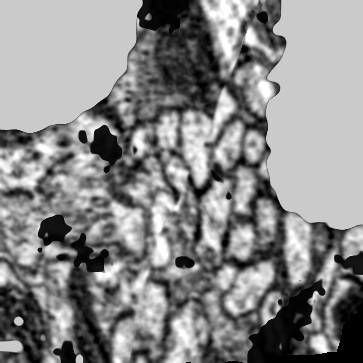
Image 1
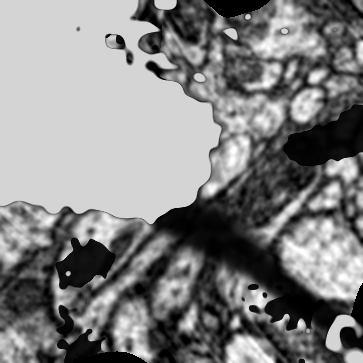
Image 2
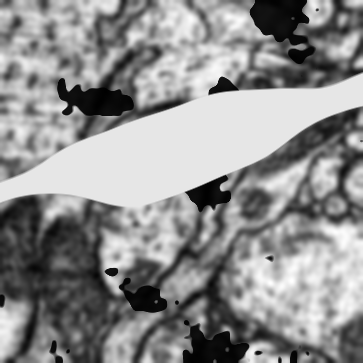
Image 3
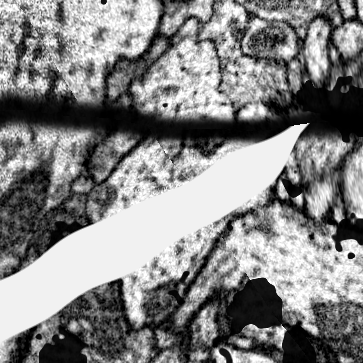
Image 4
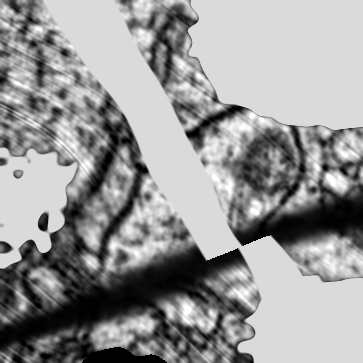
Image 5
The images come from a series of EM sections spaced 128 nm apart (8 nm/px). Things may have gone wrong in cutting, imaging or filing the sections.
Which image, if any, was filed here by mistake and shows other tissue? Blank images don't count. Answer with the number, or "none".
1

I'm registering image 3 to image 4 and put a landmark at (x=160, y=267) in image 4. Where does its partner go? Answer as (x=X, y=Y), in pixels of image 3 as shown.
(x=149, y=245)

